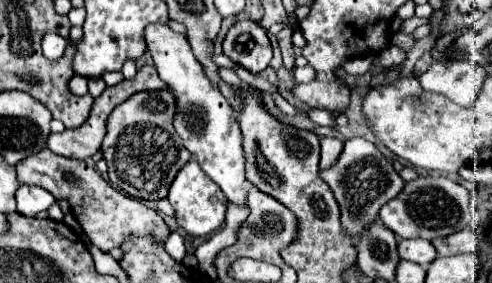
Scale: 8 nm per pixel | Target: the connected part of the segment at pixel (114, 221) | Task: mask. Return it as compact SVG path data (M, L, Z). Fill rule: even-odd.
M44 148L40 154L34 154L32 158L26 158L16 166L20 184L34 184L44 190L48 190L56 200L66 200L70 204L72 214L82 226L82 232L88 236L88 240L98 246L102 252L110 252L112 248L120 248L128 238L140 238L150 236L156 244L164 244L170 236L168 224L162 220L160 212L154 208L148 208L136 198L130 198L116 190L94 166L88 162L64 158L58 154L52 154L52 150Z

